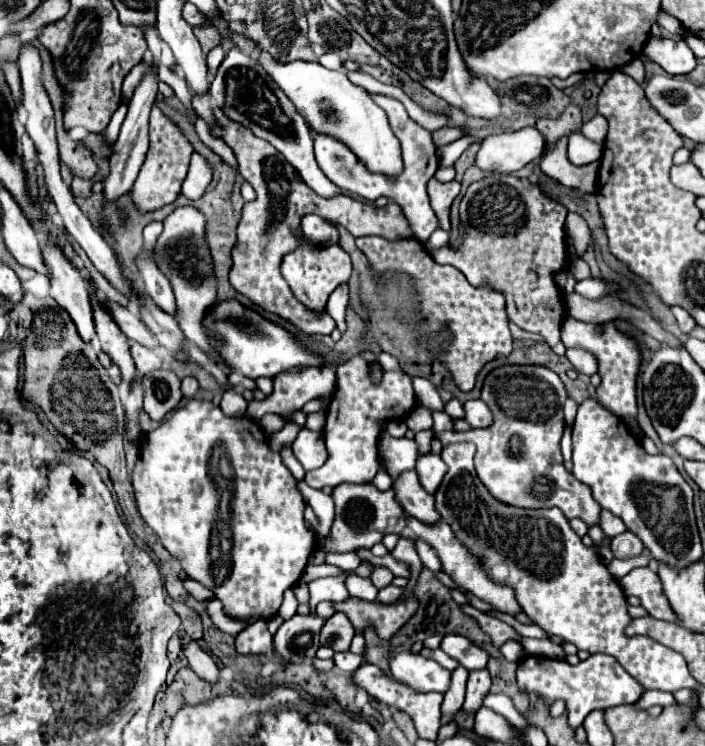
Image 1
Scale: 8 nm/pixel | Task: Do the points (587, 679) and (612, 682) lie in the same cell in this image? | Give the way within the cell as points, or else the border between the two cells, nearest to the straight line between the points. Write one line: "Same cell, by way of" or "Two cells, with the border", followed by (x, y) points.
Same cell, by way of (599, 679)

